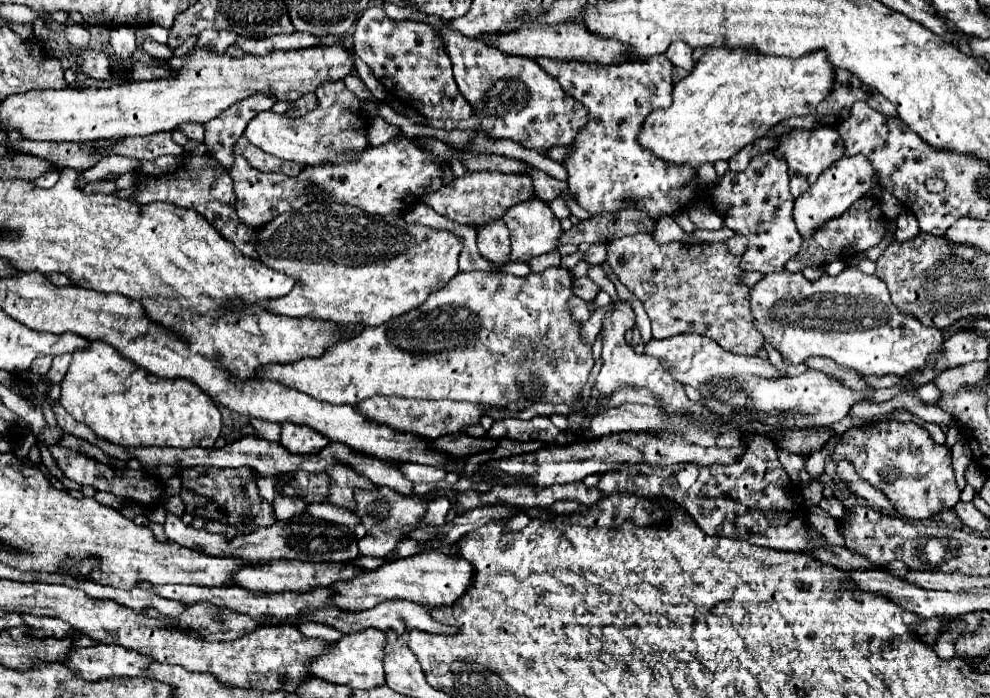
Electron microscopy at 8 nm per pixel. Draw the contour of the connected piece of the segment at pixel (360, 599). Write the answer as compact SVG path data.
M431 550L409 558L387 562L379 570L367 570L367 574L361 574L351 582L339 582L339 586L333 586L333 590L337 590L337 596L333 600L341 610L349 610L349 612L369 610L385 600L395 600L395 598L415 602L425 608L451 606L457 598L461 598L467 592L473 574L475 570L465 558L445 556L439 550Z

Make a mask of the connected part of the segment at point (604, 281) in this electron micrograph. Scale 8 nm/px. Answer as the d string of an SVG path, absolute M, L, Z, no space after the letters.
M592 265L588 270L588 276L604 290L610 294L612 301L618 300L614 284L609 280L599 265Z

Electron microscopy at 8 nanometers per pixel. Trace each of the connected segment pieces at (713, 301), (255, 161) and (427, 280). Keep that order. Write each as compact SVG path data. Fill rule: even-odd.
M635 234L629 238L617 238L607 244L607 262L617 274L617 278L643 302L643 308L651 320L653 338L663 340L675 334L707 334L721 348L733 354L755 356L763 346L763 334L753 326L753 314L749 310L749 286L739 282L743 270L739 268L739 256L729 254L723 242L713 244L685 244L685 242L669 242L659 244L651 234Z
M239 138L239 142L235 144L235 154L241 154L243 158L247 158L247 162L261 172L281 172L287 174L291 178L299 176L301 170L305 166L299 166L295 162L287 162L281 158L271 158L271 154L265 154L263 150L251 146L251 142L247 142L247 138Z
M315 200L297 212L285 212L273 218L259 230L261 262L277 272L301 280L291 294L277 300L259 302L259 306L271 310L273 314L293 318L305 316L315 320L331 320L337 324L381 326L383 322L421 306L429 294L441 290L455 274L459 274L459 252L461 240L455 234L433 230L423 224L409 224L403 220L403 214L379 216L367 214L357 206Z

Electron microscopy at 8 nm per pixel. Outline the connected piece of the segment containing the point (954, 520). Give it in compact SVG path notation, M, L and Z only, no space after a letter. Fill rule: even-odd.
M955 510L937 512L937 514L931 516L931 520L935 520L935 522L945 522L945 524L949 524L949 526L953 526L953 528L961 528L961 526L963 526L963 522L961 522L959 516L955 514Z

